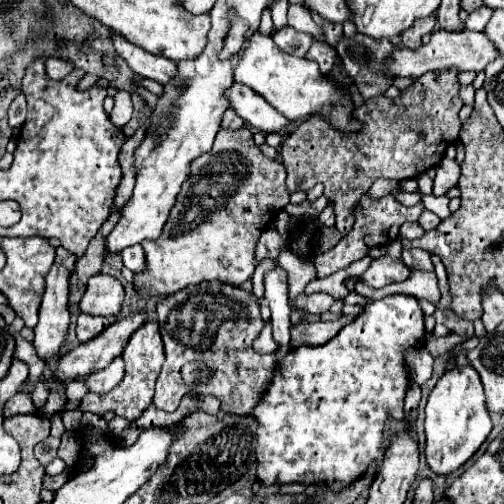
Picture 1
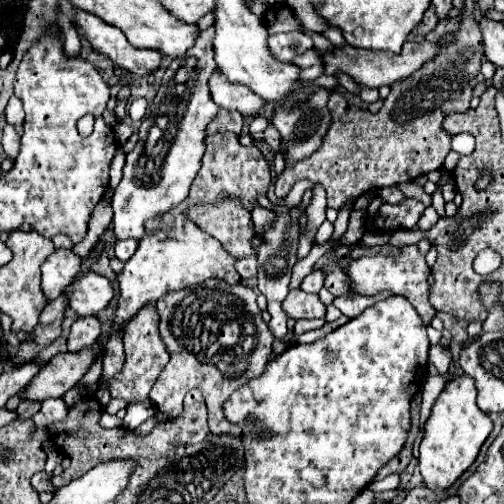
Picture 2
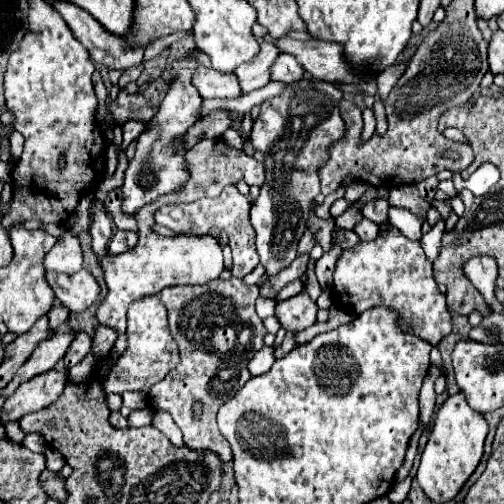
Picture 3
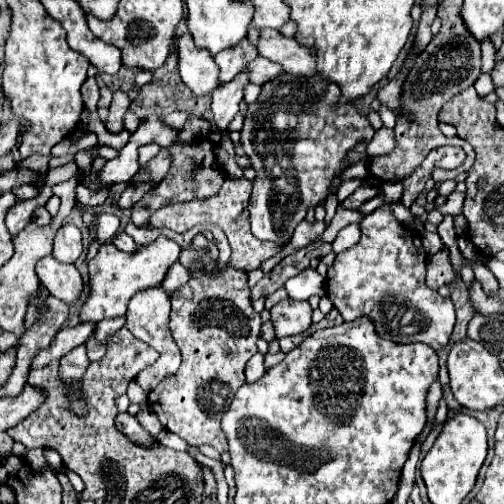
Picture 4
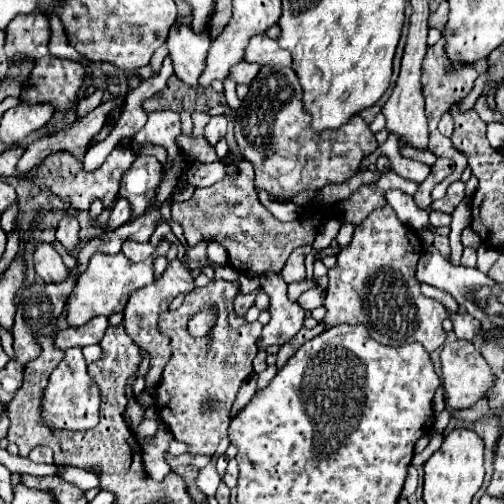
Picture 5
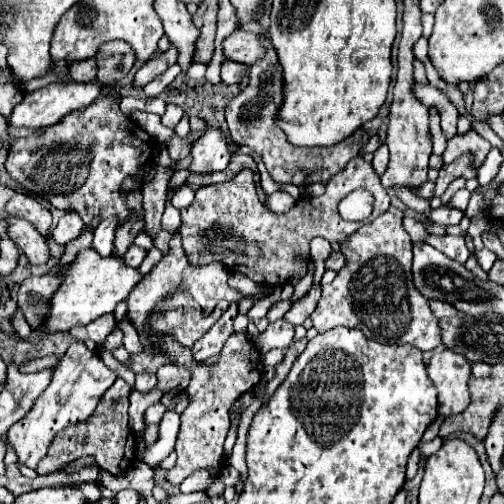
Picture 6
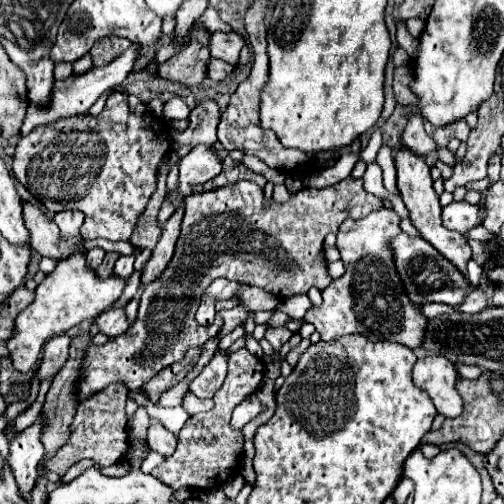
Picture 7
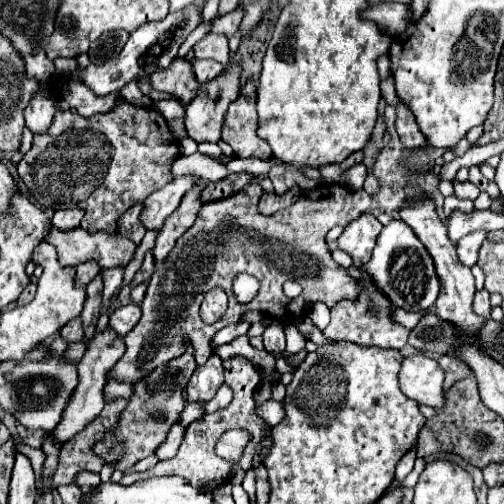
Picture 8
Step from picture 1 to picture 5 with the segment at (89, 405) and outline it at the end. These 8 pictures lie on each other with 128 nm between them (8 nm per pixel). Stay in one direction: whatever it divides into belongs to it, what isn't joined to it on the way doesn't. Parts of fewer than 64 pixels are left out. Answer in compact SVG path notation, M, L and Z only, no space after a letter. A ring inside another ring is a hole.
M176 258L172 262L168 262L164 274L160 278L156 278L150 286L144 286L136 292L132 292L126 308L124 308L124 328L128 332L128 336L142 348L146 348L148 352L154 352L152 358L150 358L150 372L146 374L146 390L154 390L160 382L160 376L162 376L162 370L166 366L166 362L170 360L170 344L168 344L168 338L162 336L158 332L158 316L168 310L168 304L178 296L178 294L188 294L196 290L196 284L194 284L194 276L190 274L188 266L184 264L182 258Z

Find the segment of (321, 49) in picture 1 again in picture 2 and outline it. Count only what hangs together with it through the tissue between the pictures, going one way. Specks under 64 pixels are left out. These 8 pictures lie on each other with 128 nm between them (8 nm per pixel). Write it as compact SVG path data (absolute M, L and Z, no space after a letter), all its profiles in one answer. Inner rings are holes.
M308 50L300 56L296 56L296 60L290 62L290 64L296 64L300 68L300 80L314 80L324 70L320 54L316 50Z

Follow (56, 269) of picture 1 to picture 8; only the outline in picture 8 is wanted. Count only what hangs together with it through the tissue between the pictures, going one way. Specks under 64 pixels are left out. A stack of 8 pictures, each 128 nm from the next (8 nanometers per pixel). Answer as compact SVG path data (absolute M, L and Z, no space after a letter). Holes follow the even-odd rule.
M60 208L60 210L54 212L52 224L58 230L72 230L72 228L80 226L82 216L84 216L84 210L82 208Z

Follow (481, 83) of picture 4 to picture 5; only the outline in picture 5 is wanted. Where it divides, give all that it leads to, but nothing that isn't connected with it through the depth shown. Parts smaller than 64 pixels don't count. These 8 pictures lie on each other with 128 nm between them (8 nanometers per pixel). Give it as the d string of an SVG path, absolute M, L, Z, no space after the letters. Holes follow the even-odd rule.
M480 96L480 98L476 100L476 106L474 106L474 110L476 110L476 112L478 112L478 116L484 120L484 124L502 122L502 116L494 116L494 110L490 108L490 104L486 102L486 98L484 98L484 96Z

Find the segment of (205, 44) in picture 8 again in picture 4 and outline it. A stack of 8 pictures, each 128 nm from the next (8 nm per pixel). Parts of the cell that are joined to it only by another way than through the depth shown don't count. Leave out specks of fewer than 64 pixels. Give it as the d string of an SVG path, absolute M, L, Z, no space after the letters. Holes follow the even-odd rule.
M272 28L260 30L256 48L258 56L264 56L270 62L280 64L284 72L296 76L314 76L316 56L308 48L300 46L294 38L284 38L278 30Z

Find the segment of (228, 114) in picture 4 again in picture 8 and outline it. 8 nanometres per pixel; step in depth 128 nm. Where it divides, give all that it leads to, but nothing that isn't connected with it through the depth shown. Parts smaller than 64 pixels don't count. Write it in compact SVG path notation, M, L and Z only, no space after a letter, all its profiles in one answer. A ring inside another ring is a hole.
M180 176L144 200L140 222L146 230L160 230L164 220L178 208L182 196L196 184L198 176Z

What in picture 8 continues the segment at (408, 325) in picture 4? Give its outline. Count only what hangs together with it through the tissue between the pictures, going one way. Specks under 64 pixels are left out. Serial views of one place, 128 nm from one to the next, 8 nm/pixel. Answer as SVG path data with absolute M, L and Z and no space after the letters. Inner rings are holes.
M362 214L344 228L342 236L338 238L338 248L342 248L346 254L352 256L354 266L362 266L370 260L380 230L382 224L376 220L376 216ZM364 276L360 280L362 292L358 300L342 300L340 304L336 304L332 308L332 322L328 324L328 328L324 330L324 336L328 340L346 340L346 342L356 342L360 346L378 346L378 348L394 348L394 350L402 350L408 342L410 330L406 330L400 324L392 322L392 310L394 306L390 304L390 300L378 292L374 288L374 284Z

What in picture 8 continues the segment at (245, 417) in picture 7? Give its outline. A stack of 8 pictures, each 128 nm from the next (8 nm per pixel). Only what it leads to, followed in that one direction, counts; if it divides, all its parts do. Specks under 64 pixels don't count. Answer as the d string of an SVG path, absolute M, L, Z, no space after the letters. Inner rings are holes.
M270 400L270 402L264 402L260 408L256 408L256 412L270 426L274 426L274 424L278 424L284 418L284 404L282 402L276 402L276 400Z

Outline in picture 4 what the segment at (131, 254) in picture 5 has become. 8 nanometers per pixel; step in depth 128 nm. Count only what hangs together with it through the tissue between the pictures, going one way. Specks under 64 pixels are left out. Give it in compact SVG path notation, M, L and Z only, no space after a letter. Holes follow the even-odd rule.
M122 232L122 234L118 234L114 240L112 240L112 244L116 246L116 248L120 248L122 252L128 252L128 254L132 254L132 252L136 252L136 242L126 234L126 232Z

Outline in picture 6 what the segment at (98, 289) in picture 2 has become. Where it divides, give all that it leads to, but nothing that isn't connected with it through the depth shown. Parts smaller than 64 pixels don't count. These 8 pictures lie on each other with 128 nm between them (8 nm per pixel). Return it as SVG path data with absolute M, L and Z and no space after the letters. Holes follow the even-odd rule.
M8 218L8 236L12 238L12 242L28 256L28 260L32 264L46 264L48 262L48 246L46 240L42 238L40 232L36 232L36 228L20 218Z

